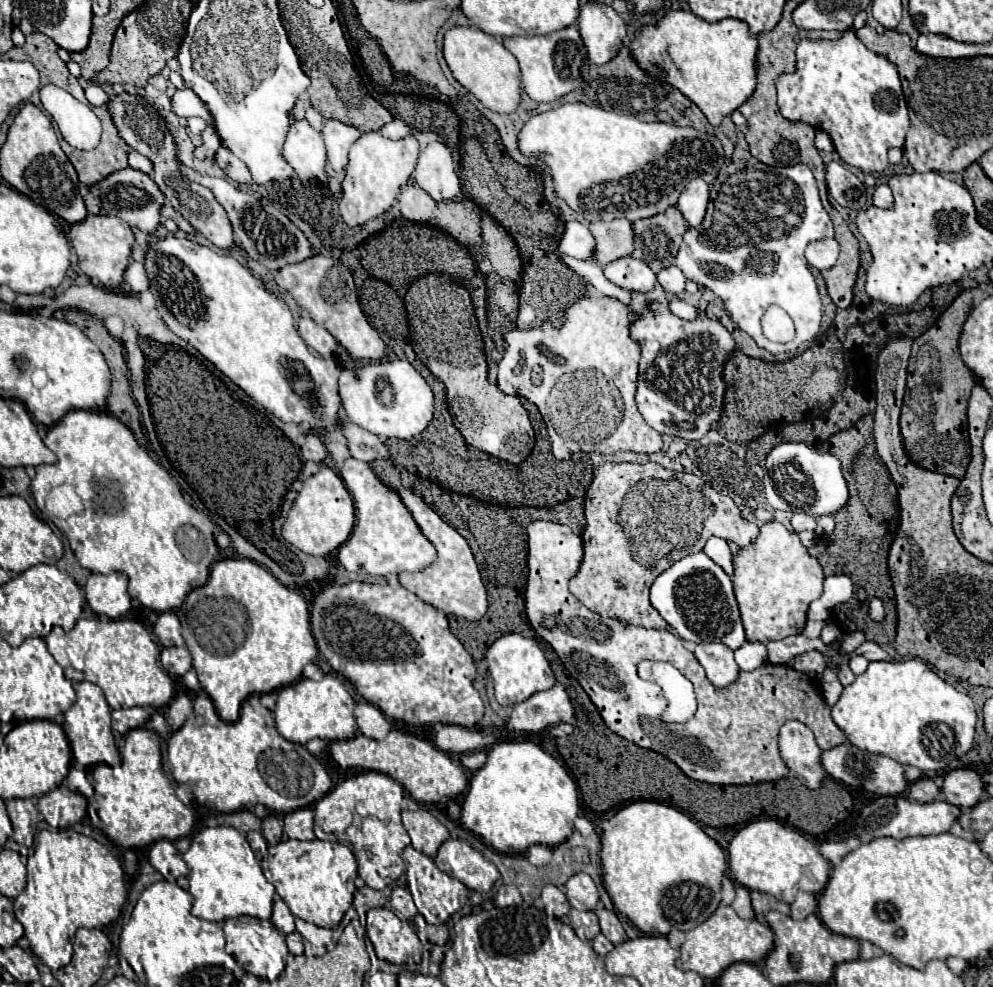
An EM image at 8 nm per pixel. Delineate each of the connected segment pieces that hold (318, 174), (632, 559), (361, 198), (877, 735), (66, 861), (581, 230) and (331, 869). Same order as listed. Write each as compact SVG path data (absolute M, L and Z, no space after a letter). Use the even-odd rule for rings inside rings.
M307 119L295 121L285 139L285 159L297 171L303 183L323 183L325 175L325 143Z
M601 463L599 467L597 467L597 471L595 471L595 475L593 475L593 481L591 481L591 485L589 485L589 489L587 489L587 495L585 495L585 519L587 519L587 525L585 525L585 529L583 529L583 535L581 535L581 539L583 539L583 561L581 561L581 565L579 565L579 571L577 571L577 575L569 581L569 591L573 593L573 597L577 597L585 607L589 607L591 611L595 611L595 613L599 613L601 617L611 617L611 619L619 619L619 621L625 621L625 623L629 623L629 625L637 625L637 627L647 627L647 629L667 629L669 625L667 625L667 621L657 613L657 609L653 609L653 605L651 605L651 601L649 601L649 589L651 589L651 585L653 585L653 581L665 571L665 569L669 569L673 563L677 563L679 559L683 559L683 557L687 557L687 555L691 555L691 553L697 553L697 551L701 551L703 547L705 547L705 541L709 539L709 537L723 537L723 539L727 539L727 541L735 541L739 547L745 547L745 545L749 545L755 537L757 537L757 533L759 533L759 527L757 527L757 523L753 523L753 521L747 521L745 517L743 517L743 513L741 513L741 509L733 503L733 499L731 497L727 497L727 495L723 495L723 493L719 493L719 491L715 491L709 483L705 483L703 481L703 477L699 477L699 475L693 475L693 473L675 473L675 471L669 471L669 469L665 469L665 467L661 467L661 465L657 465L657 463L643 463L643 465L637 465L637 463ZM617 581L623 581L623 587L619 589L617 587Z
M379 131L363 133L349 151L349 165L347 165L345 181L341 183L343 199L339 201L339 211L341 211L343 221L351 227L357 227L385 213L391 207L403 183L407 183L407 179L415 171L418 153L419 141L413 133L397 141L383 137Z
M919 659L871 661L867 671L857 675L857 679L843 689L839 701L831 709L831 717L855 747L887 755L901 765L919 767L925 775L945 773L949 769L949 761L967 753L973 747L977 723L973 701L965 693L947 685Z
M73 829L65 831L39 831L35 853L27 861L27 887L15 897L13 909L17 921L25 927L25 937L31 943L31 951L51 969L67 965L73 955L73 937L79 927L105 927L121 915L121 907L127 900L124 870L120 860L99 841L85 837Z
M565 221L565 229L561 233L561 241L557 243L557 249L561 253L567 253L575 259L589 259L591 251L595 247L595 239L589 233L589 229L579 221Z
M287 839L269 849L271 883L295 917L317 927L337 927L353 903L357 861L349 847L329 841Z

